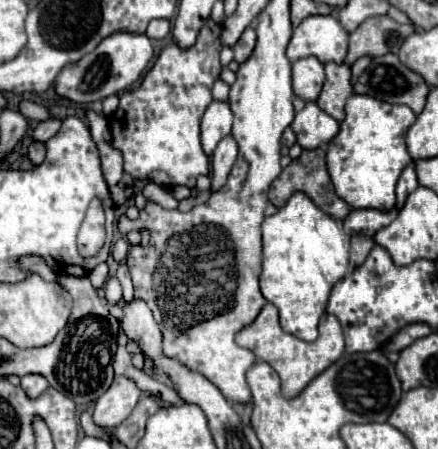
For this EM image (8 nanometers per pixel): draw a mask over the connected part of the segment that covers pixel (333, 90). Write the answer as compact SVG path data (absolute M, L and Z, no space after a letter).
M327 63L325 65L327 79L323 83L323 91L317 99L317 105L329 113L333 119L343 121L345 119L345 101L353 93L351 89L351 69L347 65L337 65L337 63Z

